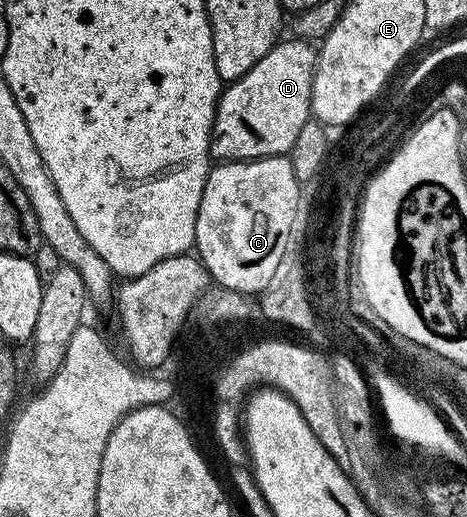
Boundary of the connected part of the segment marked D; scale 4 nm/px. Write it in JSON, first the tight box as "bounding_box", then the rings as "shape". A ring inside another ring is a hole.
{"bounding_box":[211,37,318,161],"shape":[[[296,37],[282,38],[262,57],[252,69],[247,69],[243,77],[228,84],[217,101],[217,112],[213,122],[211,155],[217,161],[244,161],[265,159],[269,155],[288,155],[299,137],[299,129],[310,122],[313,106],[313,74],[317,68],[318,48],[312,42]]]}

